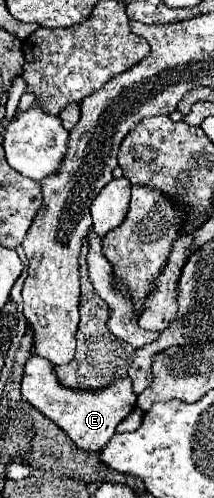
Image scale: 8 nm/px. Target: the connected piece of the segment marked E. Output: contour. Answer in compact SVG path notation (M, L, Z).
M36 353L26 361L24 377L22 377L22 397L42 411L48 419L52 419L72 441L76 447L86 451L100 451L116 433L116 425L136 407L136 395L132 391L132 381L128 377L120 377L102 389L70 389L60 385L54 365Z

